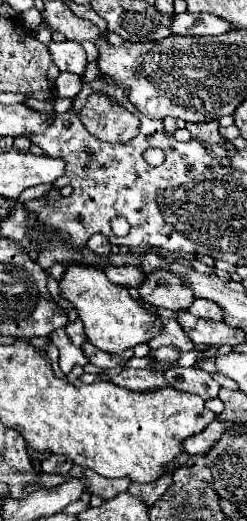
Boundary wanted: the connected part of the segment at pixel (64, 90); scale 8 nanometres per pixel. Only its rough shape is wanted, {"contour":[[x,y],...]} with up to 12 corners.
{"contour":[[59,73],[57,97],[75,97],[81,91],[81,77]]}

